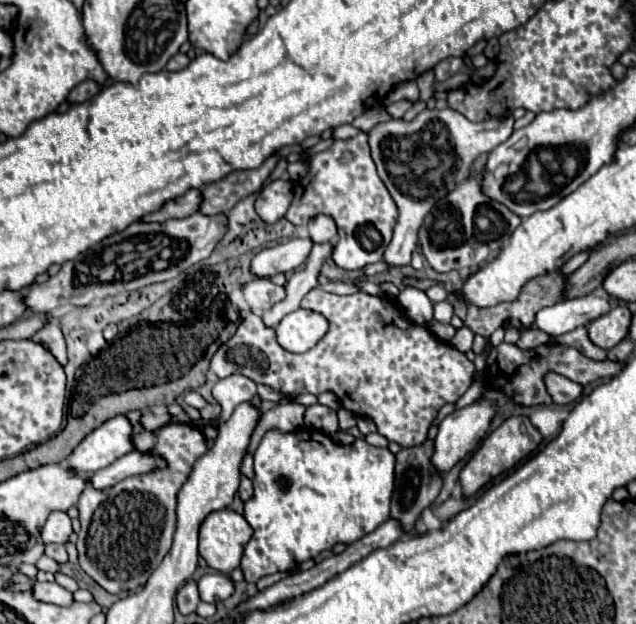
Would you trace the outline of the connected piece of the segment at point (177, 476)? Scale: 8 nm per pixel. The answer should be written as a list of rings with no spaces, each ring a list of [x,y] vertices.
[[[171,421],[163,427],[159,427],[155,431],[155,437],[157,437],[155,447],[149,449],[149,453],[163,457],[167,461],[167,469],[153,469],[151,473],[127,477],[121,483],[101,489],[101,491],[85,489],[77,501],[79,521],[81,521],[81,531],[79,531],[79,539],[77,539],[79,565],[97,585],[101,585],[109,593],[127,593],[127,591],[135,591],[135,589],[143,587],[147,583],[149,575],[157,569],[157,565],[169,553],[171,539],[175,533],[177,493],[179,493],[181,485],[185,483],[195,459],[207,451],[205,435],[191,423],[179,425],[177,421]]]

